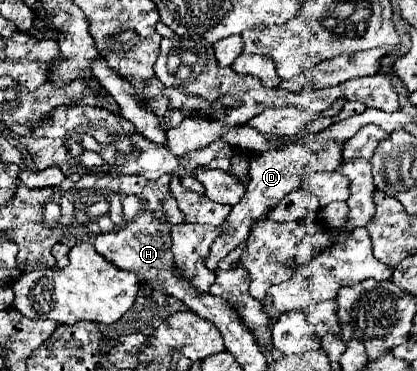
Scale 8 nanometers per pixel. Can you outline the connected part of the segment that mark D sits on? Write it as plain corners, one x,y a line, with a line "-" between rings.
313,136
309,138
307,144
293,142
275,152
265,152
265,154
255,156
255,160
251,162
251,168
249,168
251,180
247,184
247,192
241,198
241,202
237,202
231,208
231,214
227,216
231,220
231,226
227,228
227,234
219,236
215,240
215,244
211,246
211,252
207,256
207,268
215,270
219,260
223,260
231,250
235,250
239,244
243,244
253,226
253,220
267,214
267,210
273,208
285,194
299,188
299,178
305,172
335,172
341,162
343,162
343,142
335,142
335,140
325,140
325,142
319,140
317,142

